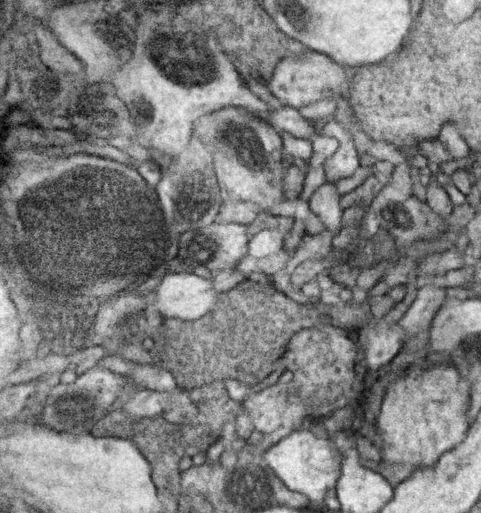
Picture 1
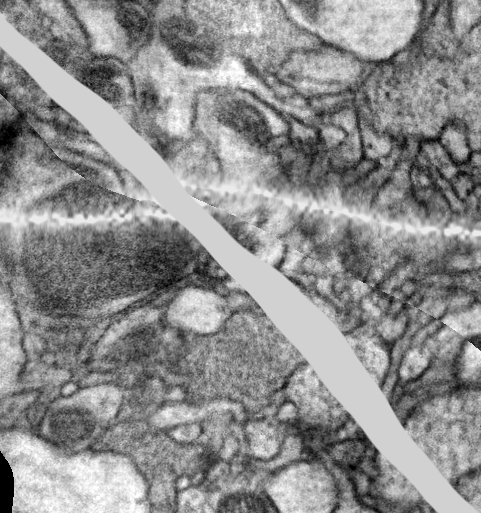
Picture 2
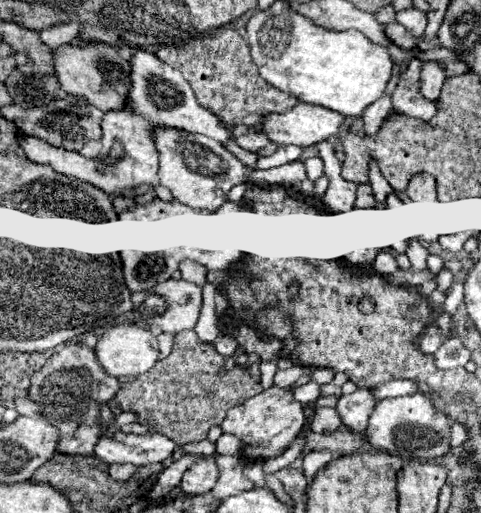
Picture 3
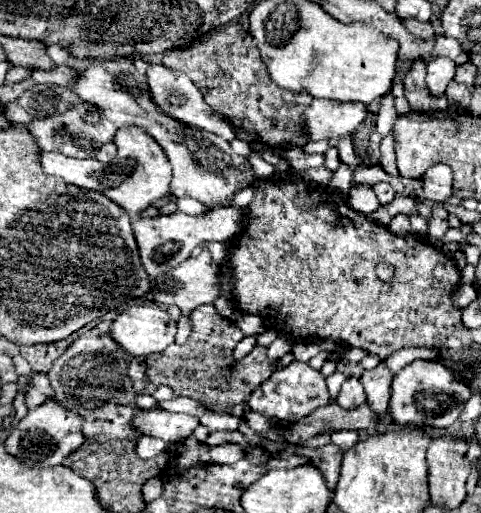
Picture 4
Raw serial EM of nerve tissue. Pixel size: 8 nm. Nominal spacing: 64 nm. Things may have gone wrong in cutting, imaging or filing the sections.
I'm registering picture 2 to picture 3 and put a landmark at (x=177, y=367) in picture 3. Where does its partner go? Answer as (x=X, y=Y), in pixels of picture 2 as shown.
(x=240, y=329)

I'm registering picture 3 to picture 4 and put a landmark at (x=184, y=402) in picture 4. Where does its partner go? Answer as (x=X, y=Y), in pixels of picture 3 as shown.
(x=157, y=428)

